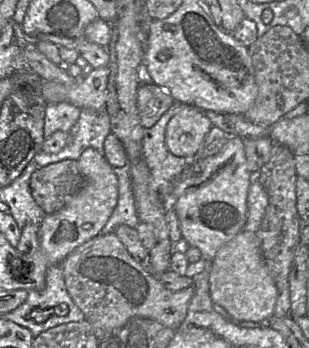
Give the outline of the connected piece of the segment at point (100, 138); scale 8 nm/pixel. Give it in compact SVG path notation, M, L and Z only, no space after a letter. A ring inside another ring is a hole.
M80 109L79 118L69 131L66 146L55 154L46 154L40 150L27 166L37 164L43 167L64 160L77 160L90 147L104 156L104 141L109 134L112 134L110 119L105 109Z

